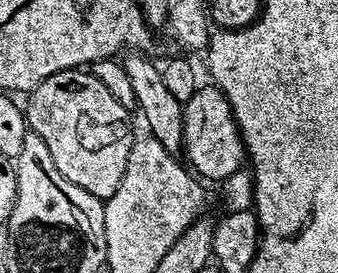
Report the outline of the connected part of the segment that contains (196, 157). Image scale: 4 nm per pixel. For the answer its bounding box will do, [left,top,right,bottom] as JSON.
[182,84,246,183]

